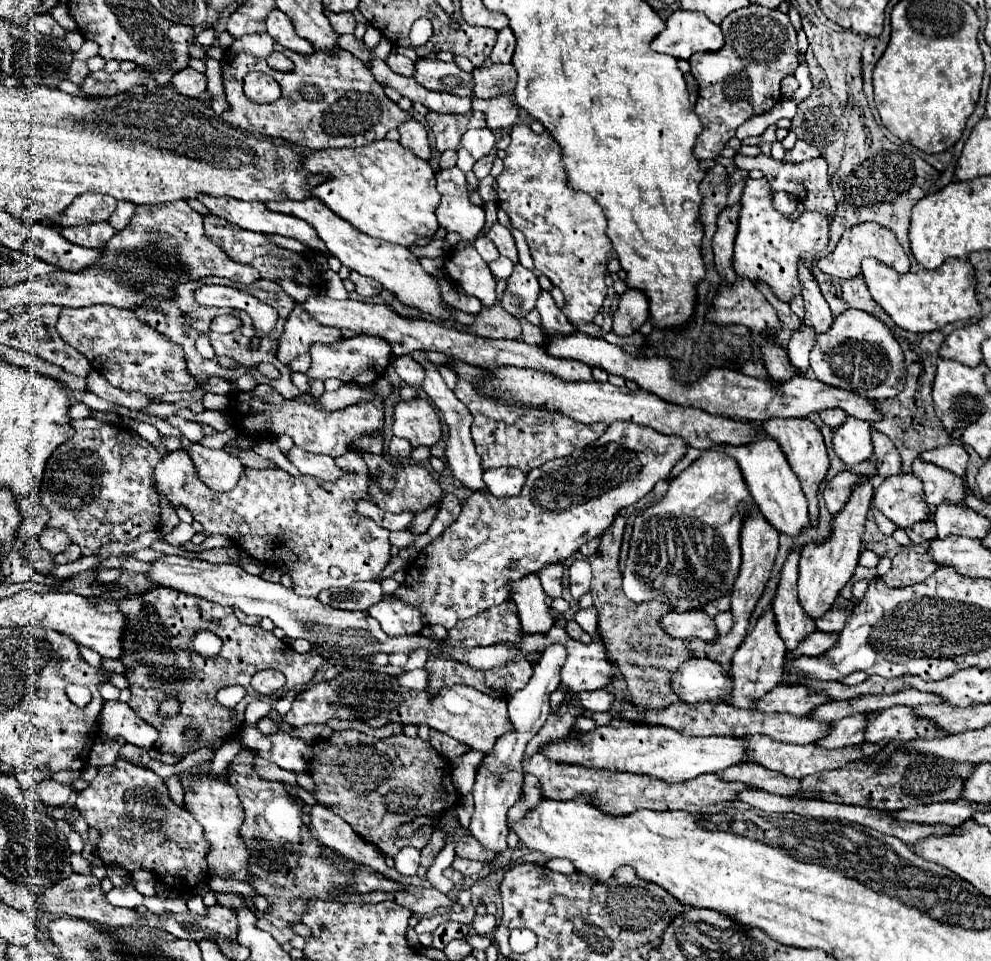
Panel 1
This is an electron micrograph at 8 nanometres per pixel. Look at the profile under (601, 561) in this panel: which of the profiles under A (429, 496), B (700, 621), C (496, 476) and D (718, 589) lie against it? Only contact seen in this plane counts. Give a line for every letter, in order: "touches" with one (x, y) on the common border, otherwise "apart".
A: apart
B: touches (664, 630)
C: apart
D: touches (641, 601)

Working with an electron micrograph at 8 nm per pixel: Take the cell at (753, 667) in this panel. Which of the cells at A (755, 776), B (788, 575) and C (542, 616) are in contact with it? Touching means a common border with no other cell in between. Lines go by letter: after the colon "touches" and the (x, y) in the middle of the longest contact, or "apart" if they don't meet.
A: apart
B: touches (777, 627)
C: apart

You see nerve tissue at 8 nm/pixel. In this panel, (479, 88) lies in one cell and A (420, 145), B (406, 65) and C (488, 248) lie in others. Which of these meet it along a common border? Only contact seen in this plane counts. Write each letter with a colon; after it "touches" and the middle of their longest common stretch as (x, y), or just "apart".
A: apart
B: apart
C: apart

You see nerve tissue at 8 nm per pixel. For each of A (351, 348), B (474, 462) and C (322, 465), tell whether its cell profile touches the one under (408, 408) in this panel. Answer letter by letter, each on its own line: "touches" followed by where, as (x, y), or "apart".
A: apart
B: touches (434, 407)
C: apart

